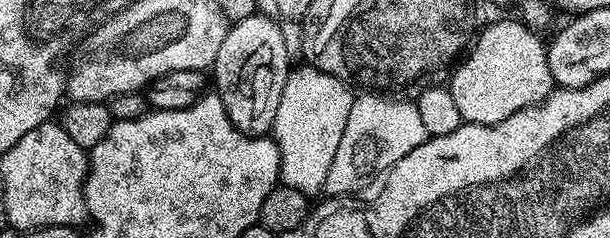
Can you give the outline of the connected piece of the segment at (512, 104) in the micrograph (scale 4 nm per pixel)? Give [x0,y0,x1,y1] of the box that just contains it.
[449,20,556,126]

